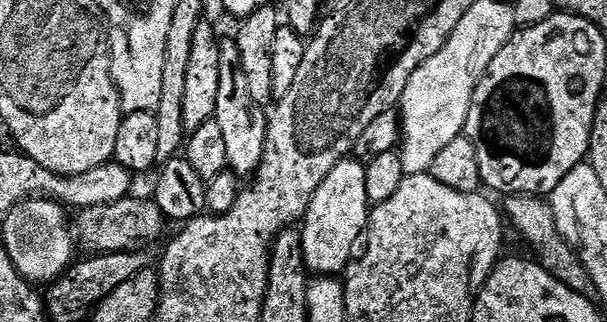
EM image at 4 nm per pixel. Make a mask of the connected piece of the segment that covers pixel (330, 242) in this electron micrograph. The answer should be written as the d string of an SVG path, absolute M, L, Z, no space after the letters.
M355 157L332 163L327 168L322 185L318 185L299 228L304 266L313 276L339 276L347 272L353 262L357 254L356 242L359 239L361 242L370 214L366 177L367 166Z

